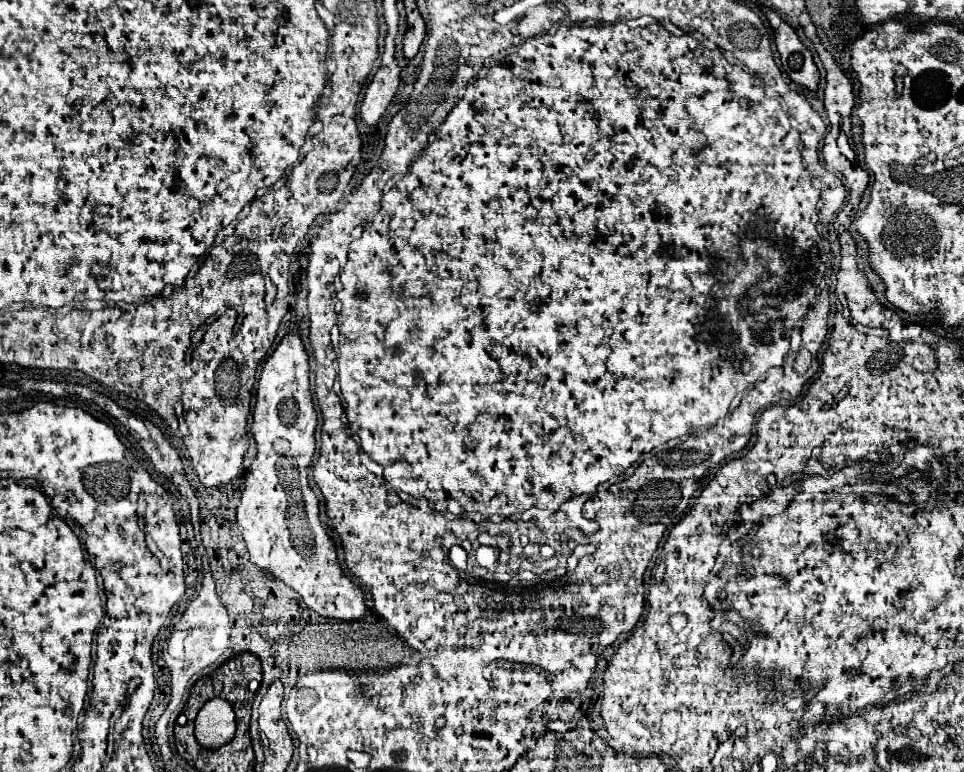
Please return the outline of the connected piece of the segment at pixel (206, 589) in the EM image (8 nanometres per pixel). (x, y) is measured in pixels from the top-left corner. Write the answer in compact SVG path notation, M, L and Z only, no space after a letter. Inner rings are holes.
M203 557L203 581L199 595L189 603L181 621L173 627L163 659L171 673L171 703L185 703L191 687L203 677L213 673L219 667L221 657L229 649L231 643L231 623L227 615L227 607L221 603L219 593L209 567L209 559ZM179 699L179 701L177 701Z

